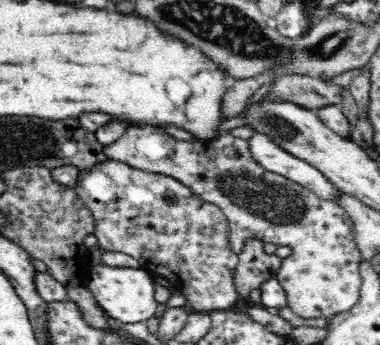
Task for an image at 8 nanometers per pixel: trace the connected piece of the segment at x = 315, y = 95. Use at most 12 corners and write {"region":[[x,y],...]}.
{"region":[[362,68],[330,81],[282,76],[267,94],[313,110],[340,105]]}

